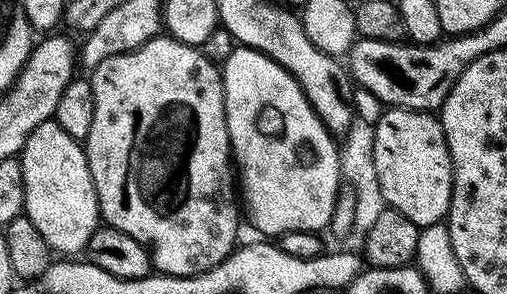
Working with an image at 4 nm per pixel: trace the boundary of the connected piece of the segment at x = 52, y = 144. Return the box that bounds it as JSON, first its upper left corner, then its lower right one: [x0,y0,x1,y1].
[19,120,101,256]

